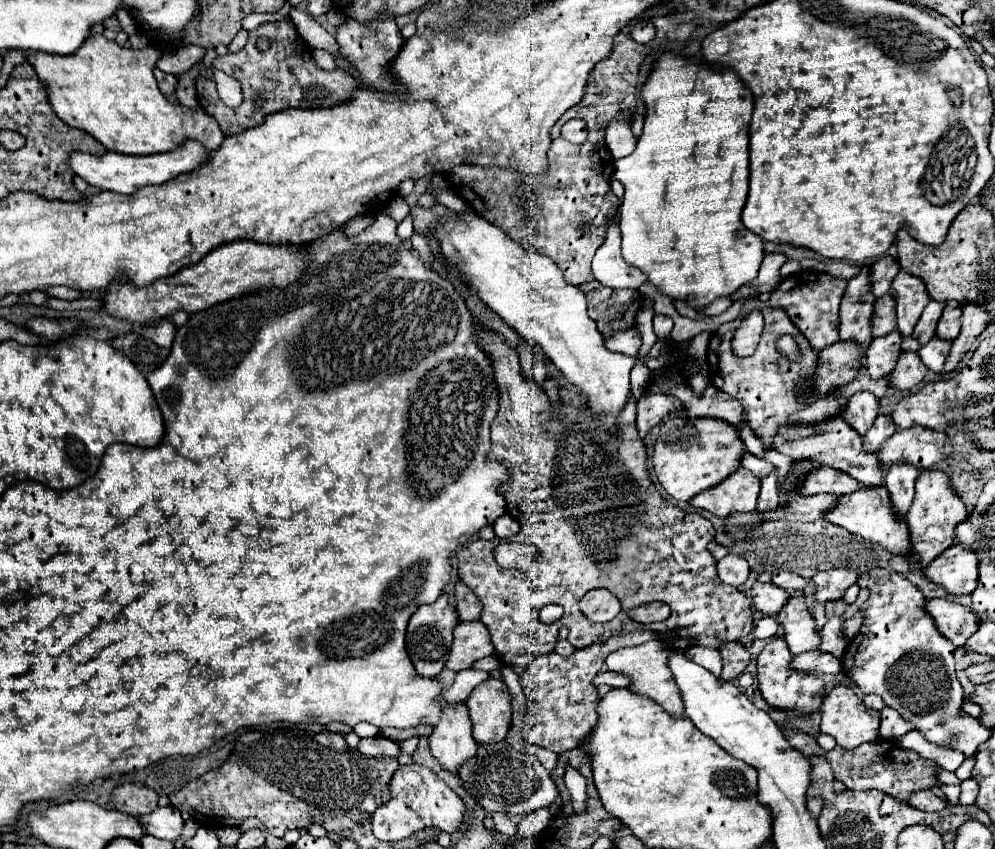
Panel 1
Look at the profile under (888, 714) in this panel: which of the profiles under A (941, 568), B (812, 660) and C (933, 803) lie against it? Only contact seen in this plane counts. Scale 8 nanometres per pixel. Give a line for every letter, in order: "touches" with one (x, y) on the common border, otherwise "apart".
A: apart
B: apart
C: apart

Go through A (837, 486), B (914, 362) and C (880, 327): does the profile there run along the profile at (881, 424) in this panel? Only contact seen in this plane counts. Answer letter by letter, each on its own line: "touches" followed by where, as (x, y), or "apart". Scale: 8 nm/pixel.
A: apart
B: apart
C: apart

